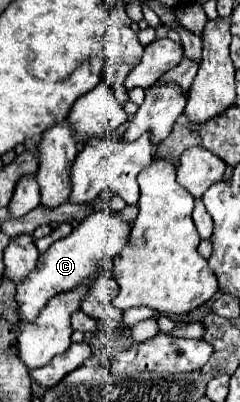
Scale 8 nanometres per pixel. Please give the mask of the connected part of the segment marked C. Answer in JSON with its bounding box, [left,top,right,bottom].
[16,209,132,323]

